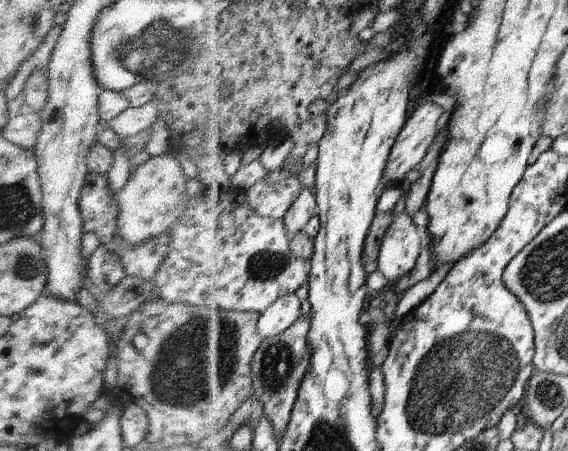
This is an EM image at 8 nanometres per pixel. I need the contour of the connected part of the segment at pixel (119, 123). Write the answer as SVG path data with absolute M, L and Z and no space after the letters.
M152 98L141 107L128 107L124 112L121 112L116 118L109 121L99 120L98 128L112 128L119 136L126 140L133 137L135 134L142 132L145 128L151 126L158 118L157 110L158 98Z

